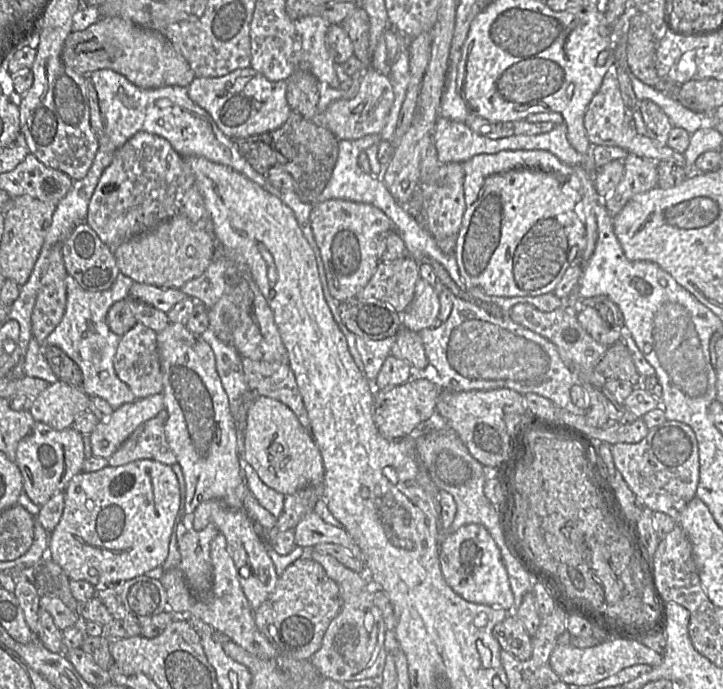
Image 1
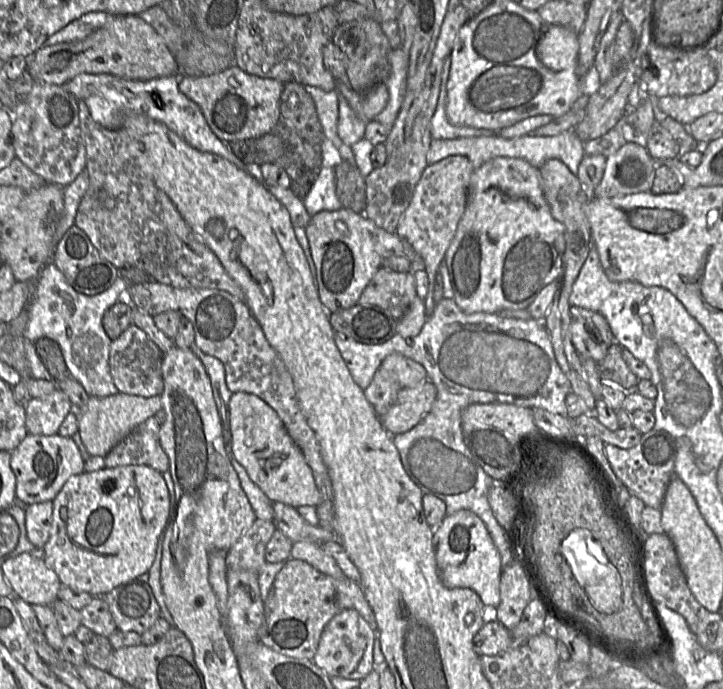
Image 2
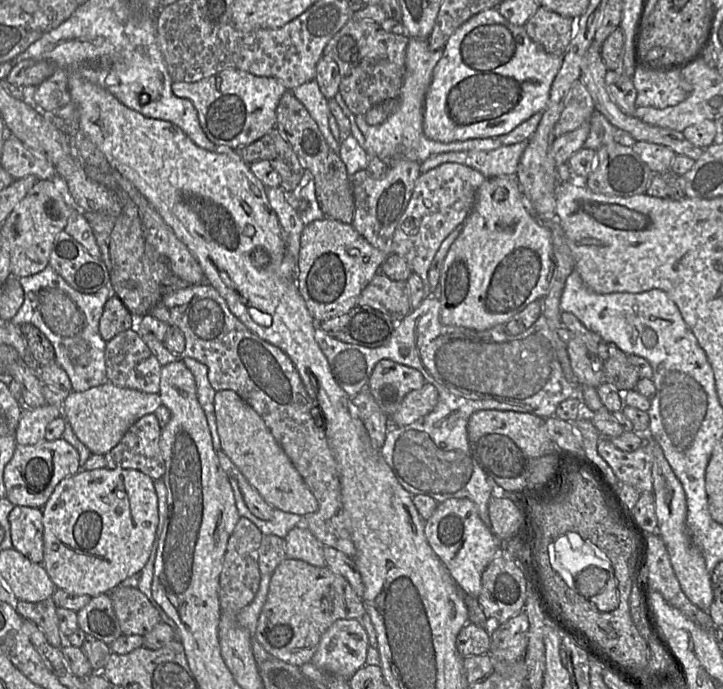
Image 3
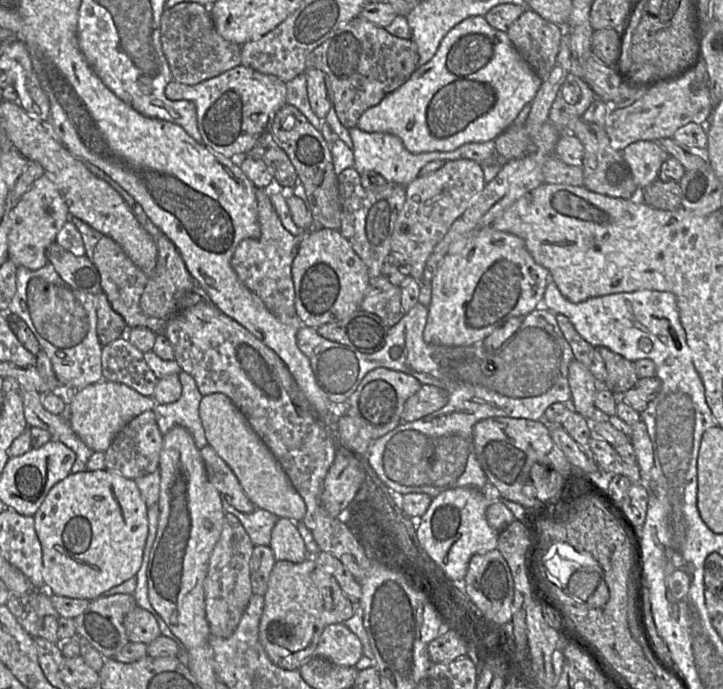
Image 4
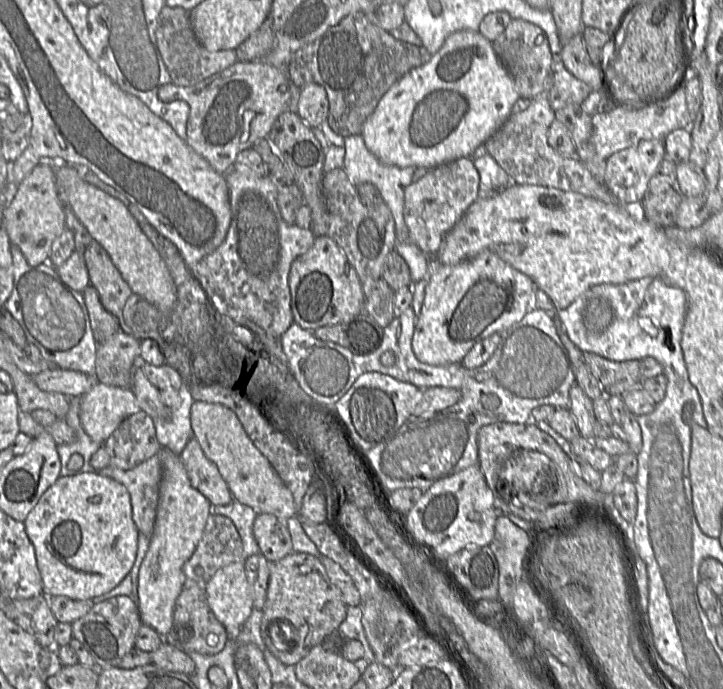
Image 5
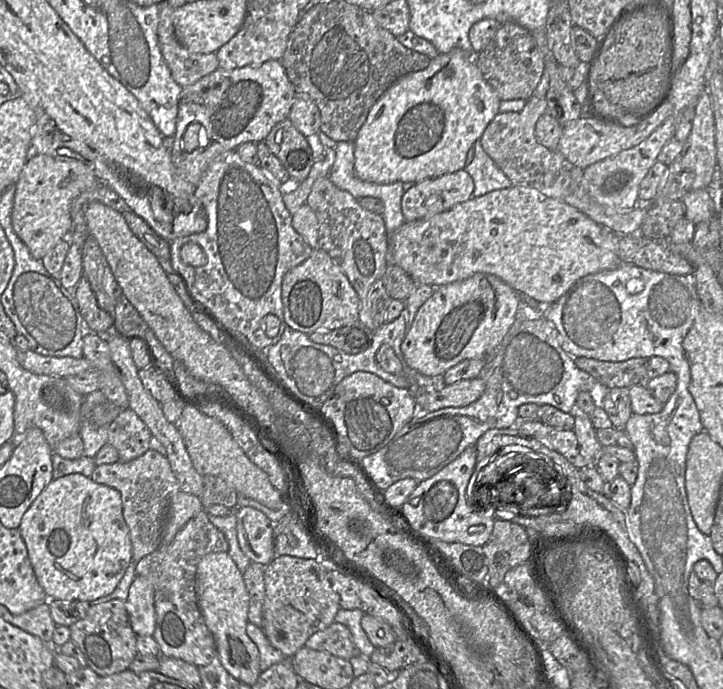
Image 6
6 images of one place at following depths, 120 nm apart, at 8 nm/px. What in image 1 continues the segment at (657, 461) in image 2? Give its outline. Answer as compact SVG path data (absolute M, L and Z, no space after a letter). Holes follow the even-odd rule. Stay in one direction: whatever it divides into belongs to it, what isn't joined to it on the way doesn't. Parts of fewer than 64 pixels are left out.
M666 420L651 428L647 436L638 443L611 445L611 452L616 468L643 505L653 512L663 512L669 515L677 523L682 510L696 496L699 483L698 443L692 428L679 421Z

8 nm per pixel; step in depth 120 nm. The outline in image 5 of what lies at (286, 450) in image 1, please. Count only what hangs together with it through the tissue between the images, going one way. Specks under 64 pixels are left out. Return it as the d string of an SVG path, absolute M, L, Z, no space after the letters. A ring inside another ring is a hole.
M194 401L190 420L193 438L198 440L206 457L216 464L235 500L258 513L273 514L281 520L297 515L291 491L249 438L234 411L218 403Z

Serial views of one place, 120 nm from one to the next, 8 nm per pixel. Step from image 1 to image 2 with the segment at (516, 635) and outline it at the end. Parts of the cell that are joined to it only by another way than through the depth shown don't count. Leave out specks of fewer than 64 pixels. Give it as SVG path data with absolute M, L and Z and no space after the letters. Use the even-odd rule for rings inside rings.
M499 621L485 623L473 638L473 649L478 655L496 655L512 644L510 630Z

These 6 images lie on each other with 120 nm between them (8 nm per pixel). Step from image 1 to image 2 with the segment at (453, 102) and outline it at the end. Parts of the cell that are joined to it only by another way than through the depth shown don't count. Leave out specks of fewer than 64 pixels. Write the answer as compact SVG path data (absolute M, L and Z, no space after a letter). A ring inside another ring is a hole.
M450 60L444 63L441 89L436 111L431 119L431 137L435 139L456 139L462 137L494 136L495 132L486 129L476 129L467 126L455 126L449 122L446 115L446 82L449 76Z

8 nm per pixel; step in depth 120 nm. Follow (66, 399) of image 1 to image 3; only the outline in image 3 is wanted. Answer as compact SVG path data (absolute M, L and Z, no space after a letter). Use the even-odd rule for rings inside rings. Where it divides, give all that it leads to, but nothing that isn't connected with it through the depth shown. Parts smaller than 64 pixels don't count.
M62 405L23 407L15 433L17 446L34 445L46 441L45 432L48 424L60 416L62 416Z

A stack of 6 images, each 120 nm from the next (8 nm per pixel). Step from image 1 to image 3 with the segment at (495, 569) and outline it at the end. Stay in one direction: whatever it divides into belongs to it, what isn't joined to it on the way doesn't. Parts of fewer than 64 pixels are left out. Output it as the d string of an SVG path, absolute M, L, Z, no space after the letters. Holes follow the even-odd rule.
M452 498L439 503L432 516L425 521L424 532L429 545L446 566L459 587L464 593L477 597L481 591L482 573L496 557L497 551L501 549L501 541L481 520L476 505L467 498Z

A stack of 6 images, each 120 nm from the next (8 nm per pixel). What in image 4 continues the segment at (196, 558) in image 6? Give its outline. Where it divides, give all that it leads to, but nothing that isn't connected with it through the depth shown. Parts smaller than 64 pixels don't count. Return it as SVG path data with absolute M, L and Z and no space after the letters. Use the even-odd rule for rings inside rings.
M226 513L220 538L210 557L204 580L206 618L211 636L229 638L237 628L251 597L250 560L255 545L240 520Z

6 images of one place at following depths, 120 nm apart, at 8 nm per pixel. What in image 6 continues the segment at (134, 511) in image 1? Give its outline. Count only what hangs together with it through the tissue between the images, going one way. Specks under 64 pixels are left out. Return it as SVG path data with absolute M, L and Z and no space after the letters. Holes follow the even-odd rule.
M80 473L53 479L22 517L19 531L39 584L48 599L91 602L111 594L132 560L130 529L123 516L121 493Z

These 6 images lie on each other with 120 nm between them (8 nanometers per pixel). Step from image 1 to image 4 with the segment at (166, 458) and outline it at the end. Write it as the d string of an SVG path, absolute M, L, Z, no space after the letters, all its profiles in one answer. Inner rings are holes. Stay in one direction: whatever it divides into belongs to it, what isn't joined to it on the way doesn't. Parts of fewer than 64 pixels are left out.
M148 410L129 421L115 436L105 451L106 470L129 479L136 479L159 471L163 438L153 410Z

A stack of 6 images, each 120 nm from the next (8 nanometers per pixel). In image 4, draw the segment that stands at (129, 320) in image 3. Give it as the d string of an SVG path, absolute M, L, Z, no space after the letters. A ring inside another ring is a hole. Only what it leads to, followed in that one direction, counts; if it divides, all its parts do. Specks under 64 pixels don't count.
M103 292L96 294L97 298L97 336L102 346L105 346L128 330L124 319L111 307Z

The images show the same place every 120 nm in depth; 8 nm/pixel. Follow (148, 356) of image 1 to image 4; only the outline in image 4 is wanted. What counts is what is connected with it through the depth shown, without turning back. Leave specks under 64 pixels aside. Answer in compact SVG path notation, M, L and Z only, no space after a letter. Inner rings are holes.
M124 336L102 347L103 380L124 384L152 397L158 378L148 367L144 354Z

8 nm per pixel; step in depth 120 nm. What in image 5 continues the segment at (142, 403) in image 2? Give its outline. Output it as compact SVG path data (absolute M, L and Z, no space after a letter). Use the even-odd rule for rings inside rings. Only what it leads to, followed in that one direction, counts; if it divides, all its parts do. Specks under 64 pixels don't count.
M95 380L94 385L81 397L79 415L85 432L92 440L103 445L126 417L140 410L130 388L109 386Z

